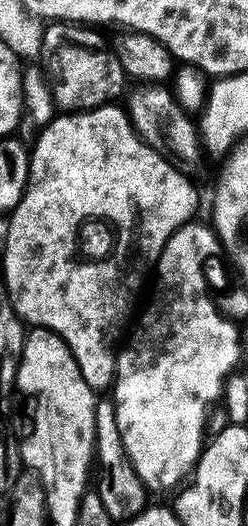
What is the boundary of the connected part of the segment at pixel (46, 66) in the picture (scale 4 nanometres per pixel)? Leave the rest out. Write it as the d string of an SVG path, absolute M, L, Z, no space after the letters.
M53 22L44 29L39 63L49 84L53 103L62 113L84 112L106 107L121 91L126 91L127 75L120 65L116 52L108 47L96 48L93 44L76 44L86 29L77 22Z

